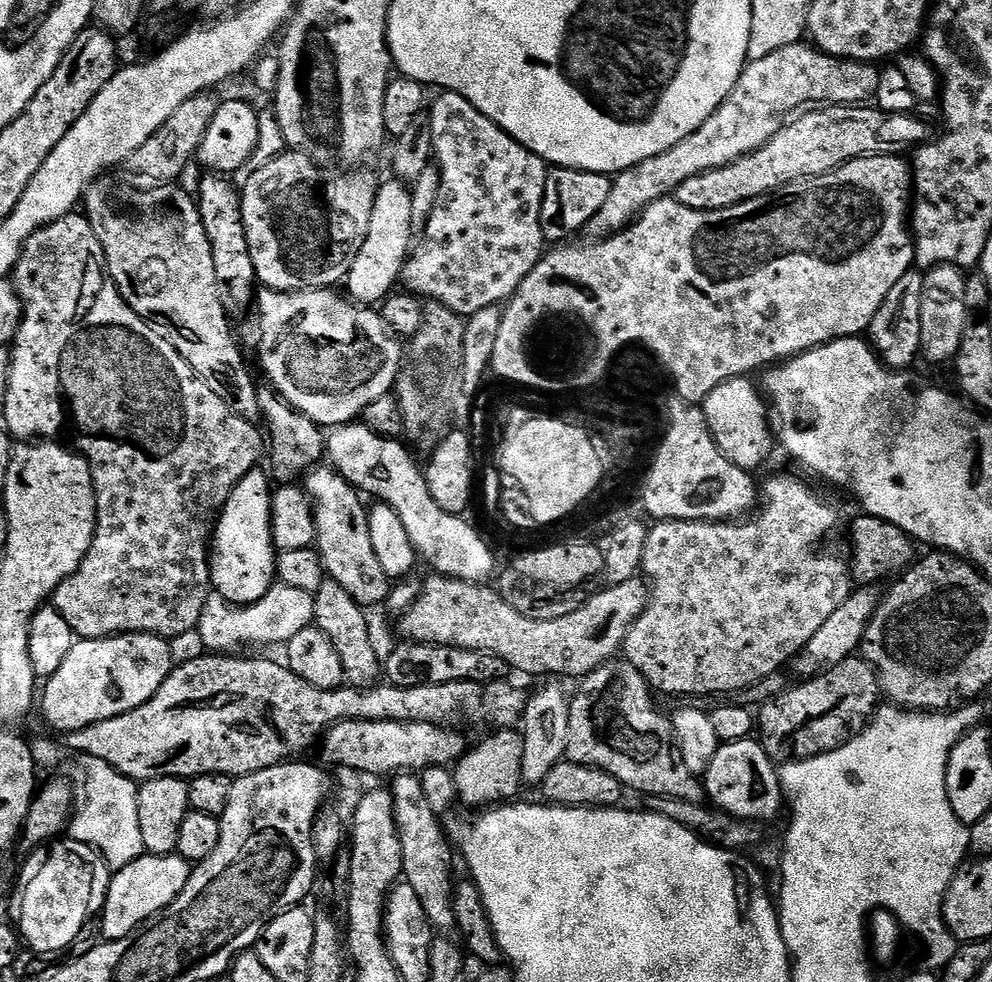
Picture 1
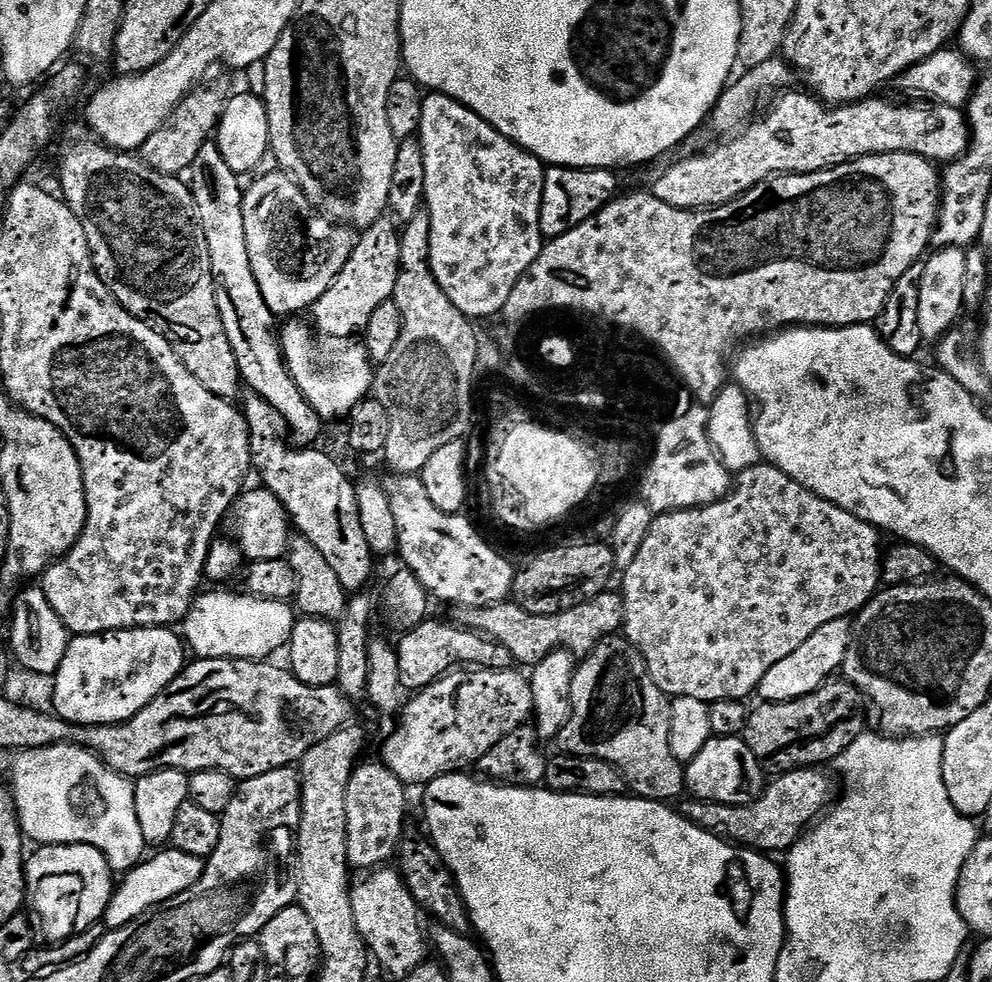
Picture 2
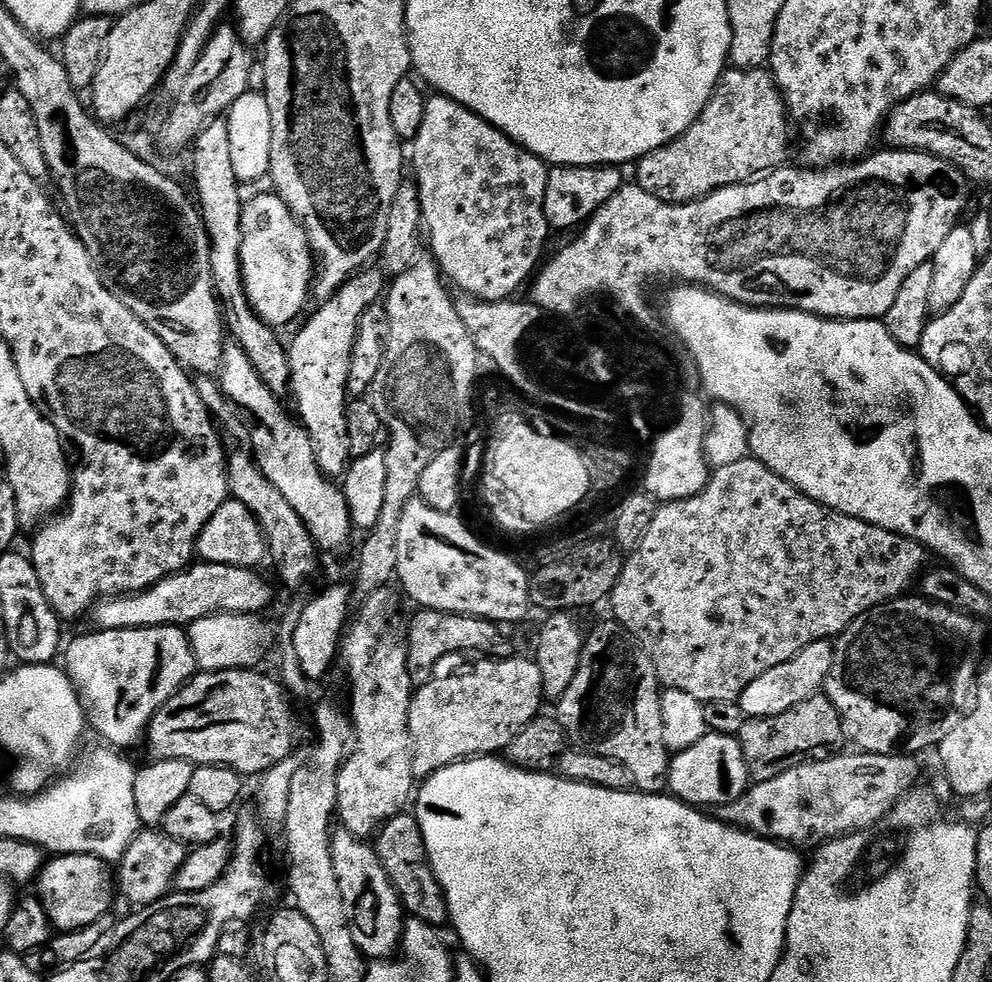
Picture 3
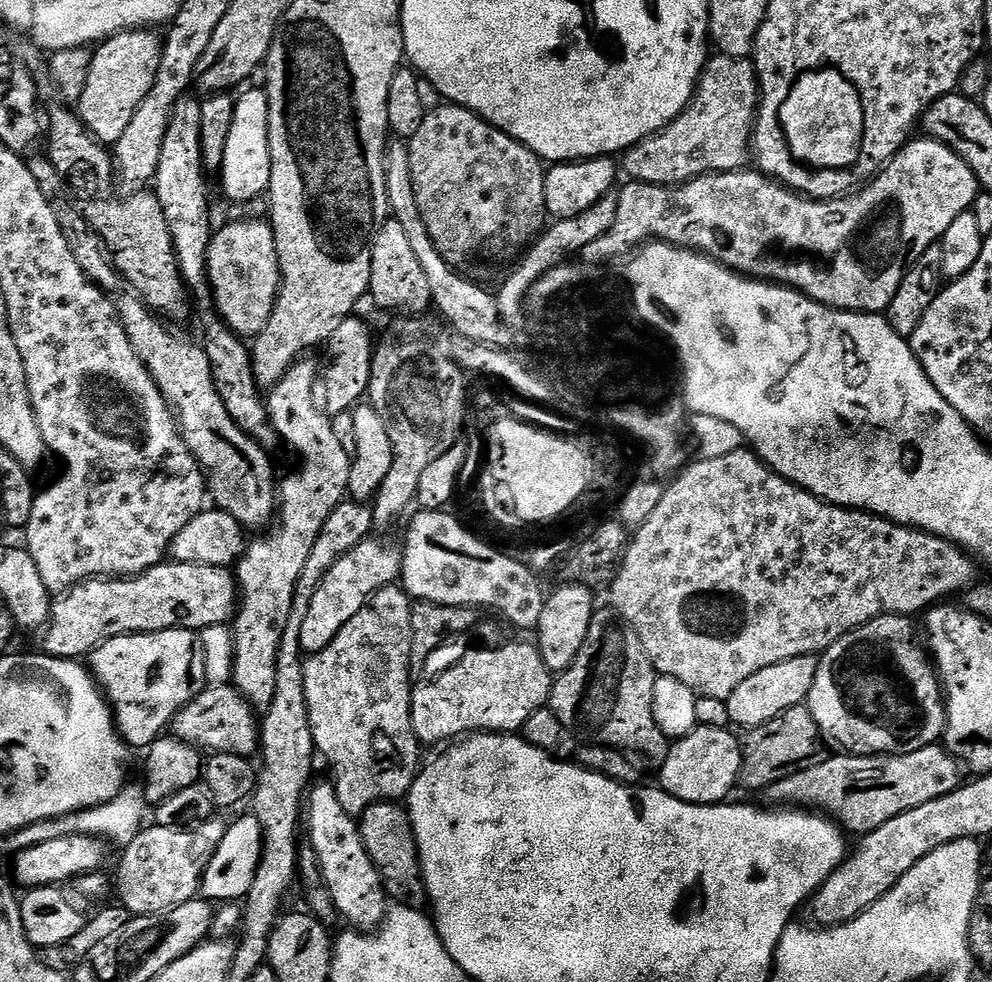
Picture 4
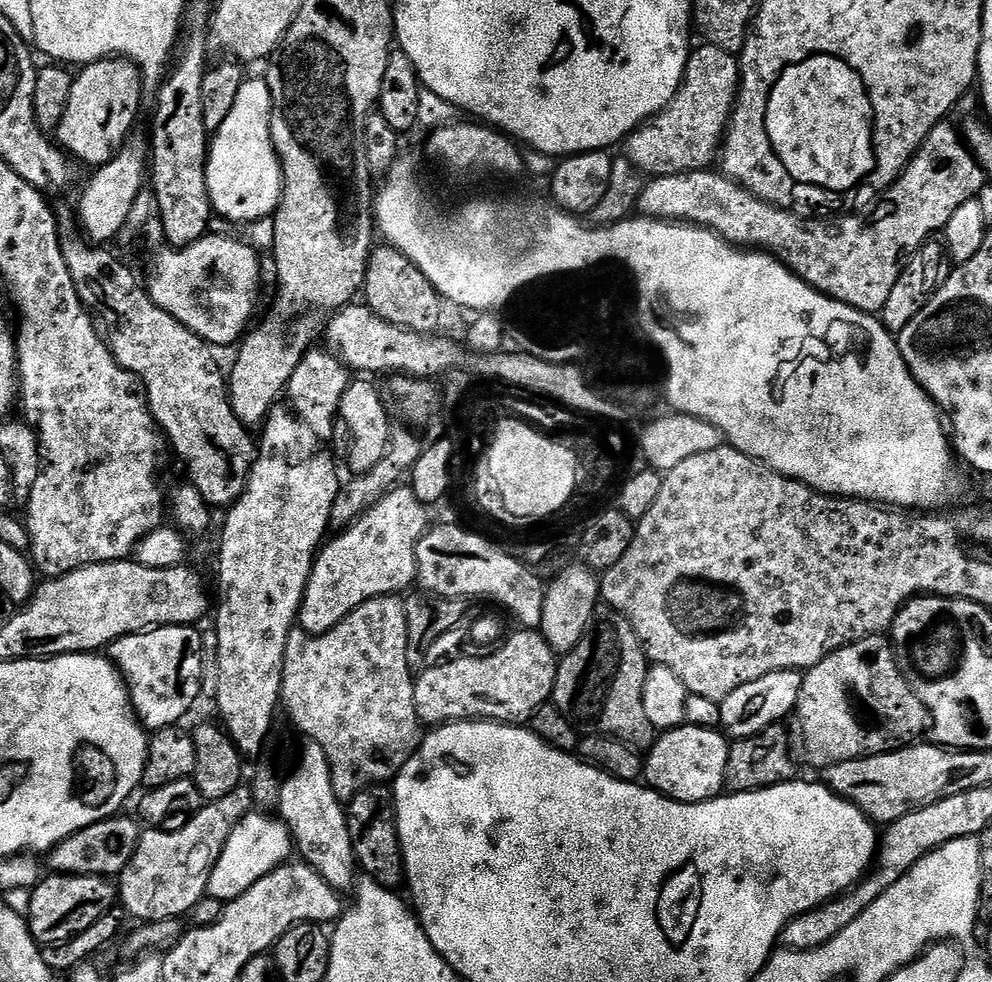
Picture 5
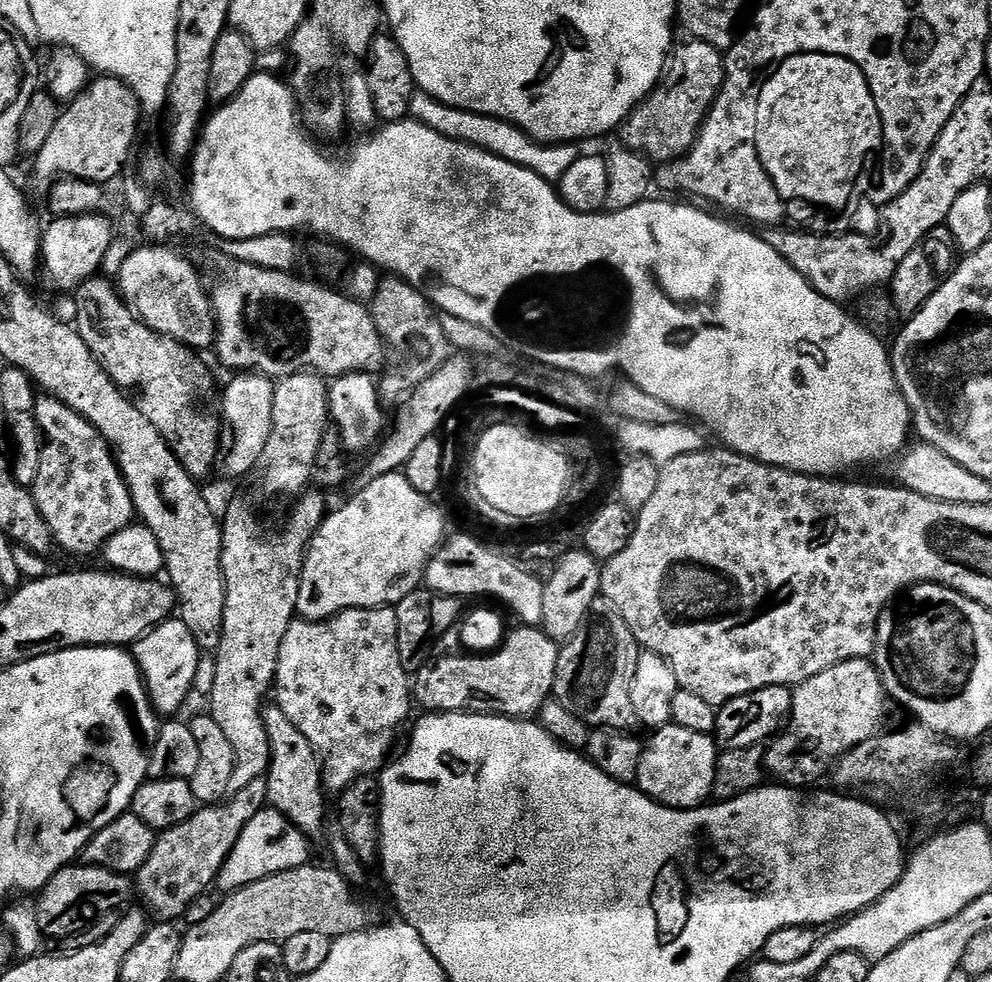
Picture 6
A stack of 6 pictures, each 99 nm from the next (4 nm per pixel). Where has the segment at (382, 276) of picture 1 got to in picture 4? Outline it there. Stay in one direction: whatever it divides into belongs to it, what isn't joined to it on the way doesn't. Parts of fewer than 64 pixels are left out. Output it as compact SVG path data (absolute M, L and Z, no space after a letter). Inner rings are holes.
M312 358L297 360L291 370L271 388L266 396L268 418L272 428L281 441L285 440L300 455L300 472L292 472L284 481L282 479L279 481L278 515L275 517L274 527L267 534L257 535L260 537L253 544L251 541L245 547L244 555L234 565L238 607L230 624L231 683L236 691L256 710L268 708L274 698L274 674L278 666L278 646L282 642L282 630L286 630L286 622L290 618L294 590L298 586L302 566L306 566L306 558L310 558L310 550L314 550L314 542L318 538L322 526L326 526L326 518L330 518L333 510L343 504L348 496L352 457L342 450L342 445L337 441L337 435L334 434L334 426L329 413L322 410L318 403L318 364L308 359Z

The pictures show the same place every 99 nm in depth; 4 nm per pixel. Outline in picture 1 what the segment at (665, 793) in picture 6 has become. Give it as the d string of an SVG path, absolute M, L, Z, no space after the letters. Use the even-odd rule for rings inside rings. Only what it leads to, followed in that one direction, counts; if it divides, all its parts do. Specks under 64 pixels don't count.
M752 738L721 744L714 754L714 762L710 762L702 774L702 783L707 799L719 811L729 812L738 820L772 820L779 814L780 807L786 804L777 765L768 757L763 746Z

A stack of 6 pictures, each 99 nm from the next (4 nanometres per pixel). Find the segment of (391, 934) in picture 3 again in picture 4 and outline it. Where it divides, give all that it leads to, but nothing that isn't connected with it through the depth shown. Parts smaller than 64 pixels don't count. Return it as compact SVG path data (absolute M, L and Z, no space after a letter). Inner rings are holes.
M313 783L306 792L306 803L302 808L302 828L308 831L307 847L312 849L316 856L316 861L320 867L320 878L323 888L330 894L334 902L337 913L342 917L349 929L355 930L361 934L375 932L388 913L390 901L388 893L384 891L384 883L374 866L370 862L370 854L366 854L366 846L360 837L359 823L346 810L342 810L342 802L338 802L338 794L331 783L316 784Z

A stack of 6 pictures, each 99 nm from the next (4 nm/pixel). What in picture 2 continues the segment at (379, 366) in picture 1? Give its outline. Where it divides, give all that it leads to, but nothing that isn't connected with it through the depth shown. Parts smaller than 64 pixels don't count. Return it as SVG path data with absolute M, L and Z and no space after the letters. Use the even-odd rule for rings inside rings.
M289 319L285 323L288 325L285 328L283 325L280 332L284 361L298 390L302 390L302 394L306 394L310 406L314 406L314 410L319 414L321 420L331 422L331 420L338 419L339 416L350 417L361 401L369 399L376 383L378 372L367 347L363 343L349 343L344 346L349 346L349 348L323 356L320 353L319 342L321 343L321 341L318 339L317 333L307 323L304 325L300 320L303 319Z

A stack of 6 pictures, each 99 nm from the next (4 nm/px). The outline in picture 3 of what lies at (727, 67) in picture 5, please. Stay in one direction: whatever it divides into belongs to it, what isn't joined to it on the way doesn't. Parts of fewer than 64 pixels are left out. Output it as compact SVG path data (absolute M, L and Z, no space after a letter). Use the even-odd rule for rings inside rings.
M729 67L724 75L720 77L720 81L718 81L716 88L712 92L710 102L704 107L699 118L683 134L678 138L674 138L674 142L670 142L658 150L646 154L639 160L635 165L635 183L639 184L642 190L646 190L646 194L654 194L654 198L658 198L667 204L688 204L691 200L701 200L703 196L708 196L711 192L717 192L720 188L734 186L735 184L746 184L749 180L755 180L781 167L787 161L784 159L788 156L788 128L790 132L790 113L784 106L784 98L780 95L779 88L776 87L776 79L773 78L771 71L765 70L764 68Z

